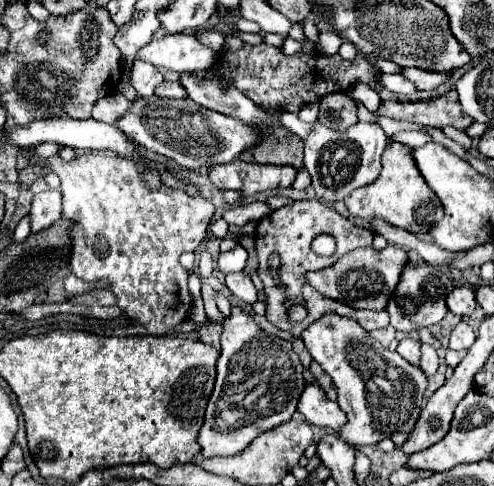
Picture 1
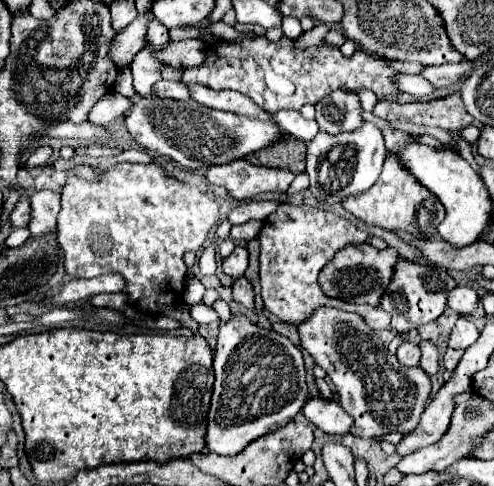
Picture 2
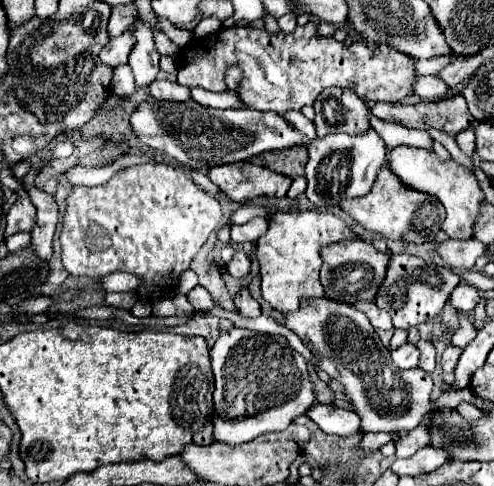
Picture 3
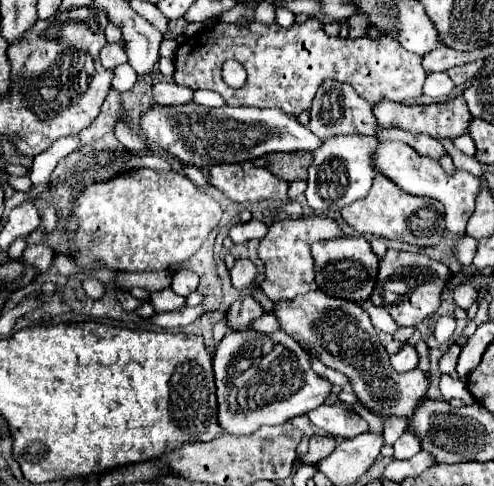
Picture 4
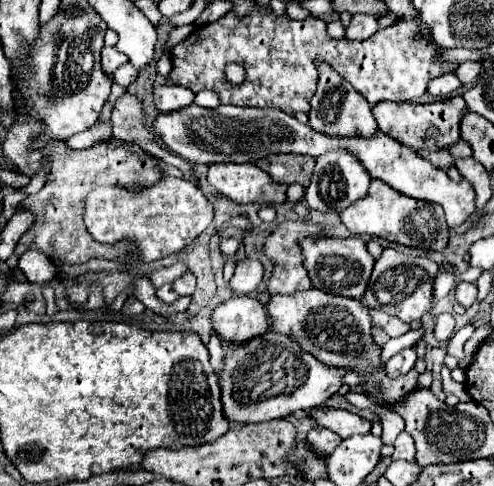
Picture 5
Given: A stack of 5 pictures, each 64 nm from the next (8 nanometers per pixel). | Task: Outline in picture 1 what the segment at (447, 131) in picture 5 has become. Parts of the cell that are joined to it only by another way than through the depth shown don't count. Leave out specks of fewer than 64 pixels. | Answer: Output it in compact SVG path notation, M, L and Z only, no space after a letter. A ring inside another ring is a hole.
M456 90L420 102L388 100L380 104L378 114L394 120L406 120L406 122L414 122L420 126L434 126L434 128L454 126L458 130L466 130L474 122L468 114L462 112Z

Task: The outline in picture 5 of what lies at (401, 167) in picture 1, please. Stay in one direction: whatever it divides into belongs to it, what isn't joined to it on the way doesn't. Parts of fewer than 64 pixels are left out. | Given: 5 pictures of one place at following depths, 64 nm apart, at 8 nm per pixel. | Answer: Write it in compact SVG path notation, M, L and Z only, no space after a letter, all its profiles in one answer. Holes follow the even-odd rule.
M378 178L372 180L368 196L342 210L340 218L352 234L368 234L374 238L384 238L390 242L398 242L412 248L424 248L424 250L442 250L448 244L448 226L440 204L408 198L392 190L388 184L380 182Z

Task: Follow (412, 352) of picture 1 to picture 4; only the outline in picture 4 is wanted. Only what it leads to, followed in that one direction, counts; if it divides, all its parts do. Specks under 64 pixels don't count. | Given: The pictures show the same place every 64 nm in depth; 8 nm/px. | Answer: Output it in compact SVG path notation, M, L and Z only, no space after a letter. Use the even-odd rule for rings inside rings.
M404 344L400 348L400 352L392 354L390 356L390 362L392 362L392 368L396 372L408 372L408 370L414 370L418 366L418 354L416 354L416 348L412 344Z

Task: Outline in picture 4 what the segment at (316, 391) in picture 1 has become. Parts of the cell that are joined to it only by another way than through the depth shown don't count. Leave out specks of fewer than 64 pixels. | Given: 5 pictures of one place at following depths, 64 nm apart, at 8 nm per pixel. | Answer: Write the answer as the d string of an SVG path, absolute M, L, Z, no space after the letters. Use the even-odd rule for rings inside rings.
M326 406L314 408L308 412L308 418L322 430L326 430L332 436L340 438L354 438L358 434L368 432L366 420L362 420L358 414L342 408L342 406Z

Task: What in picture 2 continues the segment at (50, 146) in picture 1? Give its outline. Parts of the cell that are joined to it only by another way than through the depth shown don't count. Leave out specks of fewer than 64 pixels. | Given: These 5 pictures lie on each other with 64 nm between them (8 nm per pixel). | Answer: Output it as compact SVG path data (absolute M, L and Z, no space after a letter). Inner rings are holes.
M41 146L37 148L27 160L26 168L35 168L37 166L45 164L52 155L52 148L49 146Z

